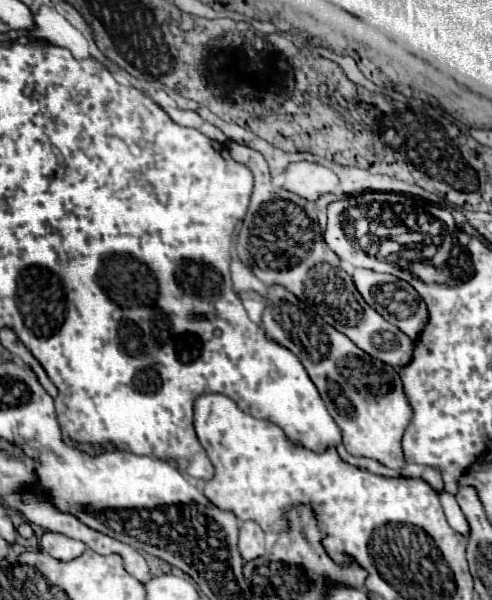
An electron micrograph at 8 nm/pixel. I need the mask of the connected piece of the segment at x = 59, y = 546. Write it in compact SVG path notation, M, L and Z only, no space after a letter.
M51 531L43 533L41 545L51 557L55 557L59 561L71 561L87 549L87 545L83 545L81 541L75 541L75 539L61 535L61 533L51 533Z

